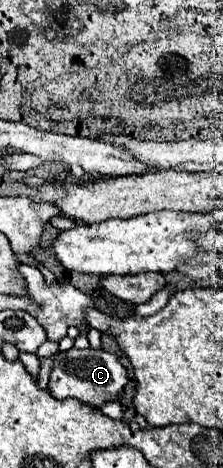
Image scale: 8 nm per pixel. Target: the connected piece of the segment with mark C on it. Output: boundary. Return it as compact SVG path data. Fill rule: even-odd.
M72 348L66 352L60 350L56 354L48 388L50 388L50 394L58 400L76 398L88 406L102 406L104 402L116 400L116 396L120 394L126 382L128 382L126 368L120 364L120 360L114 354L106 350L94 350L94 348L86 348L86 350Z

